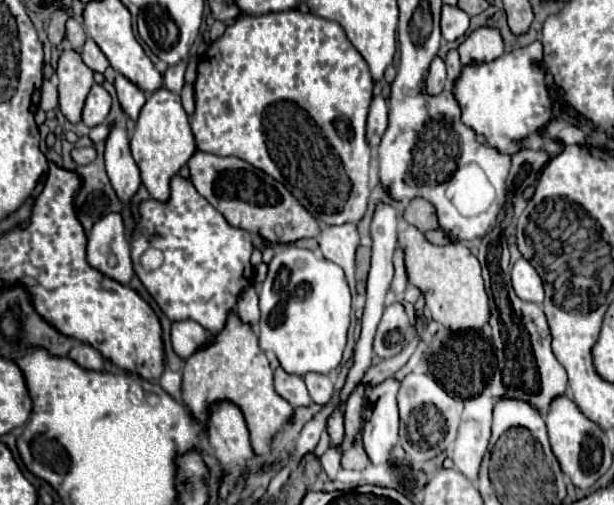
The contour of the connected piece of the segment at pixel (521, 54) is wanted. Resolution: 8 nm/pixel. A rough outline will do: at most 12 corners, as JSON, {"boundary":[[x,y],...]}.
{"boundary":[[542,42],[464,66],[462,120],[514,156],[552,118]]}

